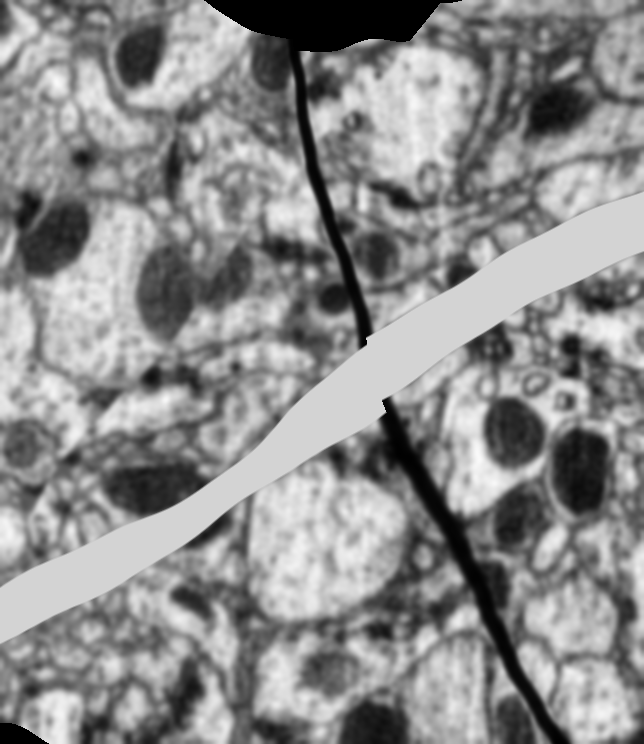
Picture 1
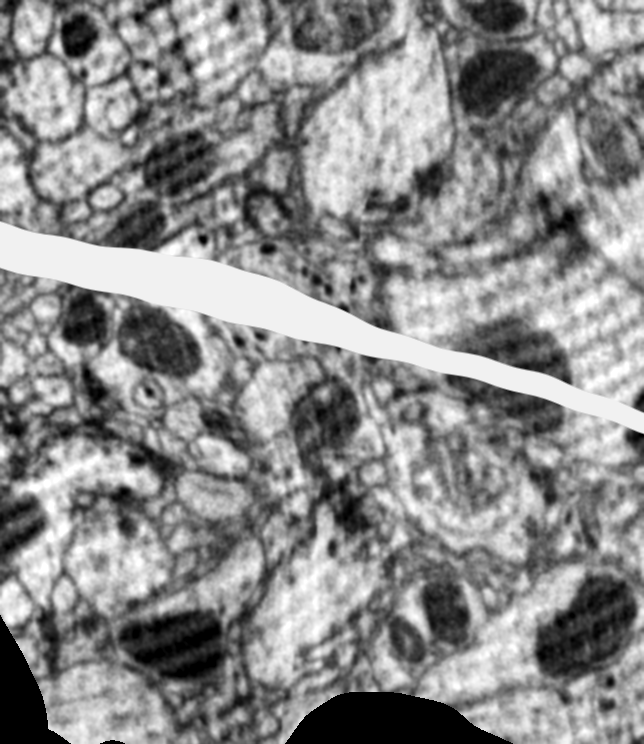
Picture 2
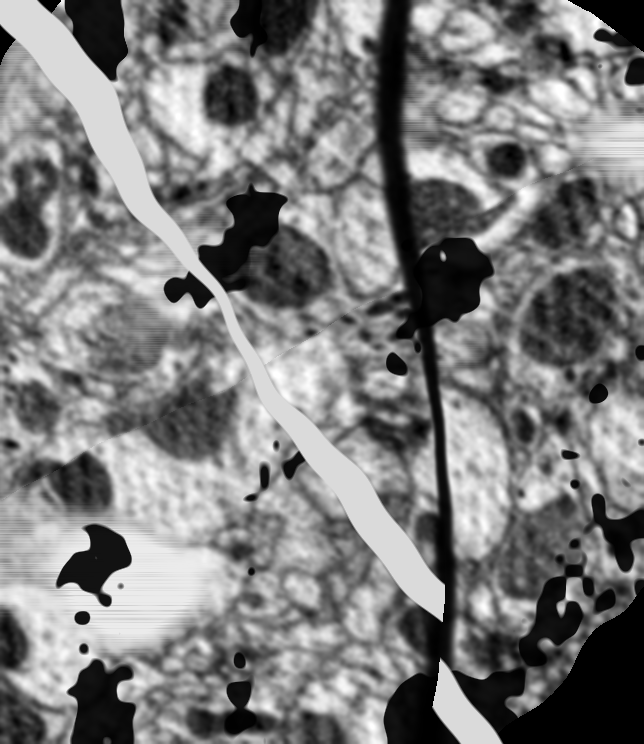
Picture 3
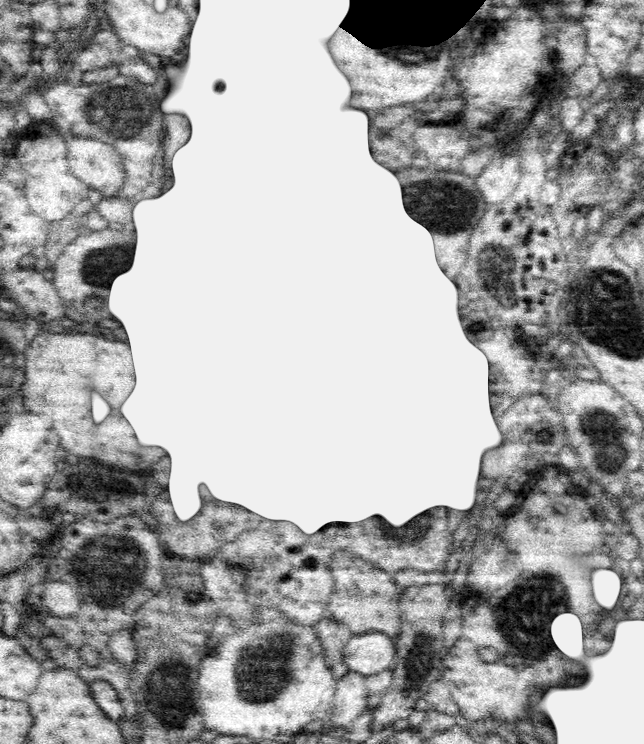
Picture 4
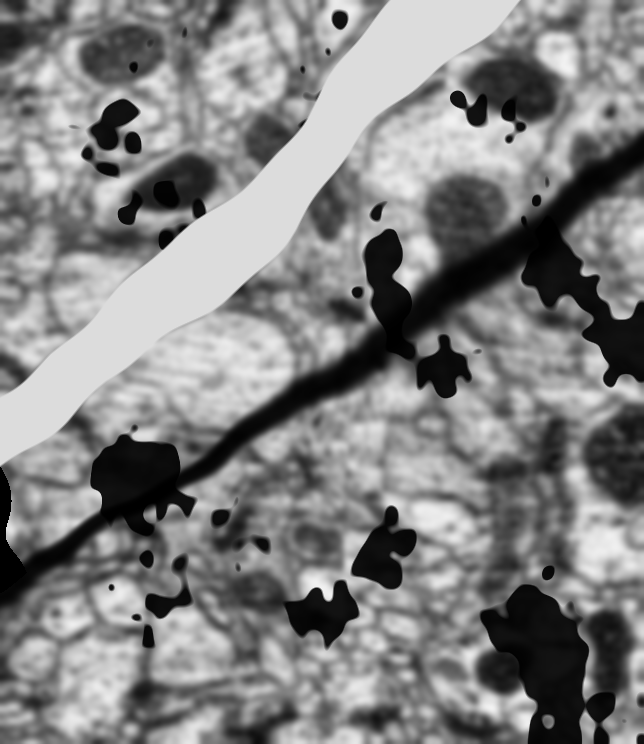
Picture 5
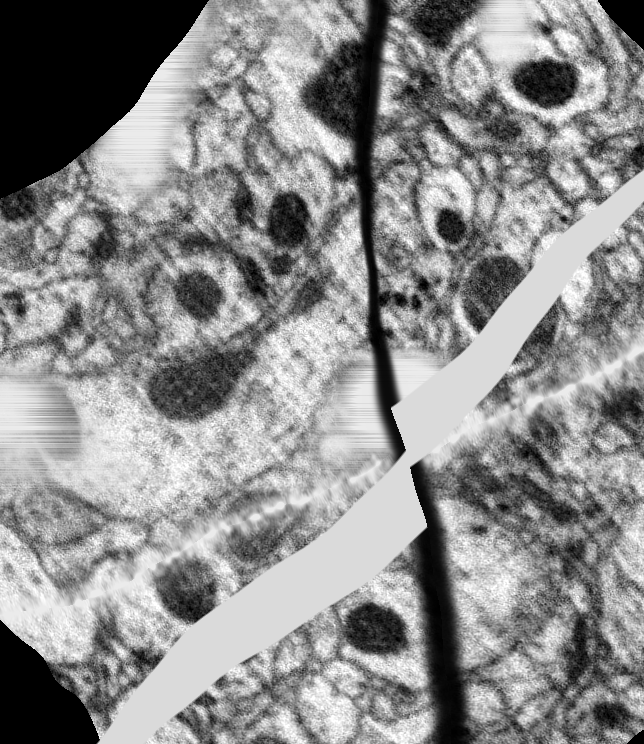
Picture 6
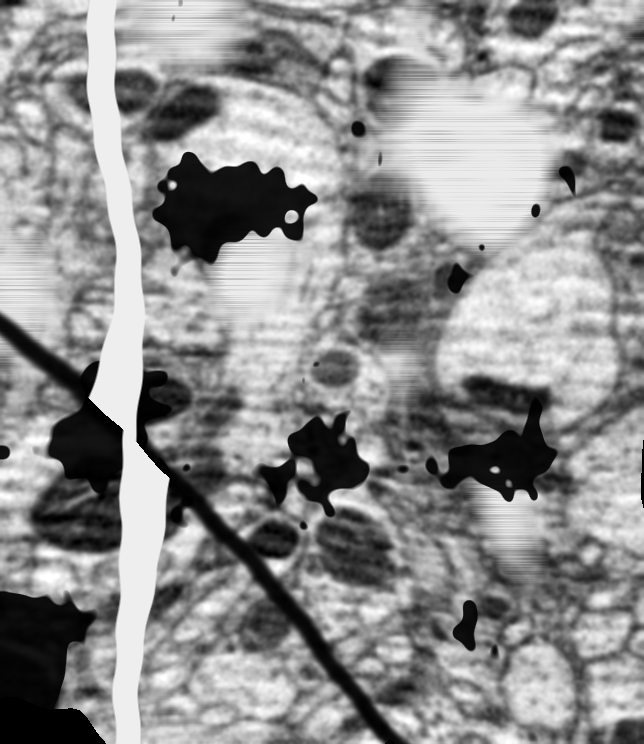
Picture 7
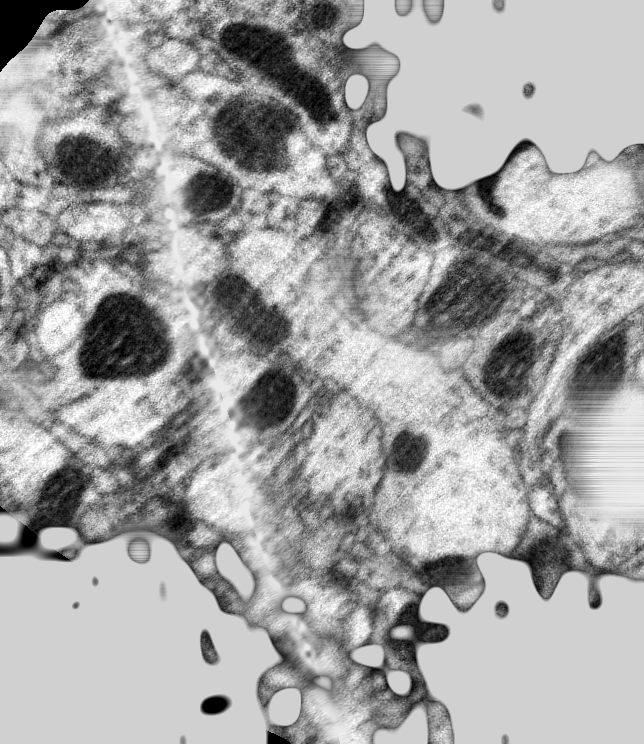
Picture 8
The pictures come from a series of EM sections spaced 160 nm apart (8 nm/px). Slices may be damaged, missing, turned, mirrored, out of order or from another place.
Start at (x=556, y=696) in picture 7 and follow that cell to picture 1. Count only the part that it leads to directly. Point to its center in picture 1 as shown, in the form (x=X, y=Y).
(x=580, y=617)

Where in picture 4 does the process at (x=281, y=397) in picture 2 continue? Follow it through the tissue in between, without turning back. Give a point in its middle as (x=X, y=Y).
(x=363, y=599)

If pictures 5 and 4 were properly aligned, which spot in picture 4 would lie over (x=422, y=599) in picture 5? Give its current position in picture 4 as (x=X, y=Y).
(x=321, y=742)

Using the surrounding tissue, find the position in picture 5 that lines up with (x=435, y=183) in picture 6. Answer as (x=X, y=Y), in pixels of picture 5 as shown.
(x=459, y=526)

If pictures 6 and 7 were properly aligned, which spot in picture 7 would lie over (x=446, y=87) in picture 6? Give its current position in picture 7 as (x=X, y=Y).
(x=192, y=598)

